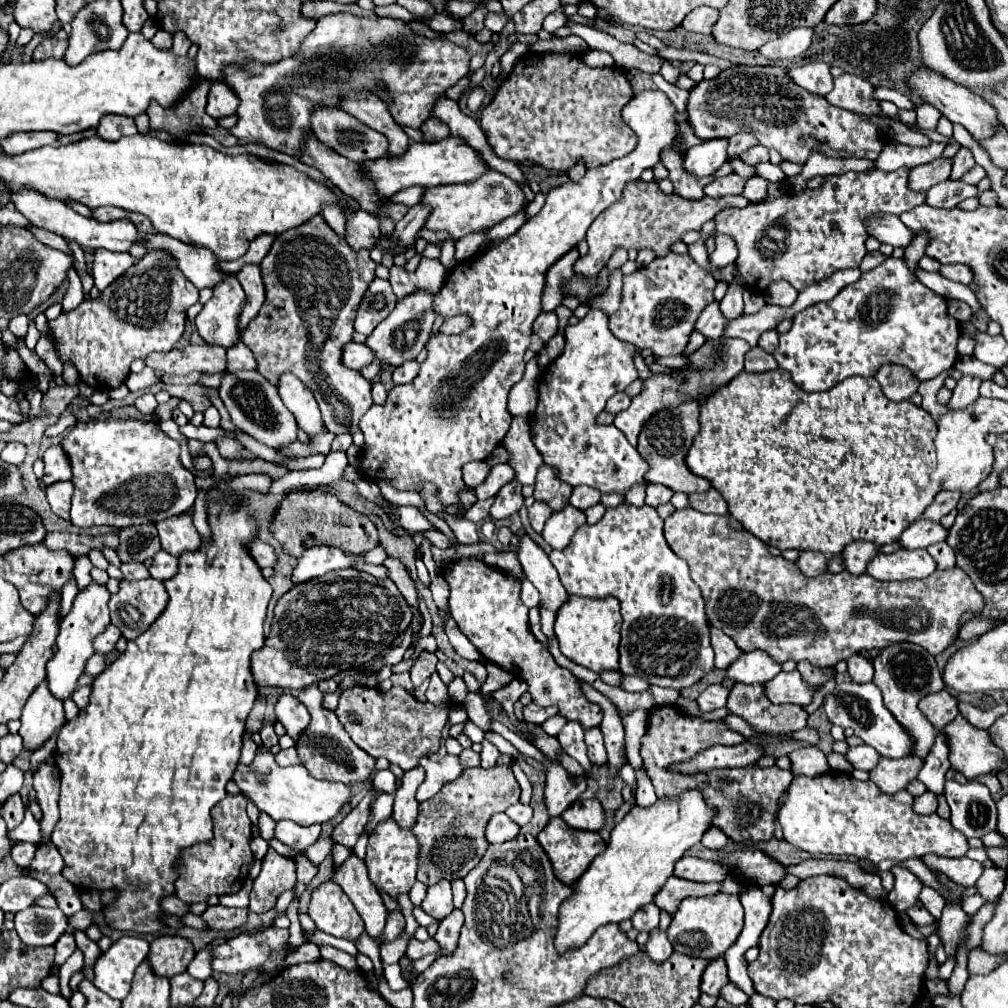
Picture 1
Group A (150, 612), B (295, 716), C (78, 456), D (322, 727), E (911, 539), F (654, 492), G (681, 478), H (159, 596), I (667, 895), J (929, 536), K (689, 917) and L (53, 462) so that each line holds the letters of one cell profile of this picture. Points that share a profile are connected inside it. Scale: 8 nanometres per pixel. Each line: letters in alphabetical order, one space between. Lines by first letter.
A H
B
C
D
E J
F
G
I
K
L

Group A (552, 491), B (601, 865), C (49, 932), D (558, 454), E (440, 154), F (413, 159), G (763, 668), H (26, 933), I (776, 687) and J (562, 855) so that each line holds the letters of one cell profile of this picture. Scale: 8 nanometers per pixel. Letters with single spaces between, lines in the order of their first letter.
A
B
C H
D
E F
G
I
J

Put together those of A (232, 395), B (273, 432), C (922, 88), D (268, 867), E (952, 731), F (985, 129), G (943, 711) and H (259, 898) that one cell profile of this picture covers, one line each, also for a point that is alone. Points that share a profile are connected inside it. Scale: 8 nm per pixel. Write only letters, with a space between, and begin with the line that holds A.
A B
C F
D H
E
G

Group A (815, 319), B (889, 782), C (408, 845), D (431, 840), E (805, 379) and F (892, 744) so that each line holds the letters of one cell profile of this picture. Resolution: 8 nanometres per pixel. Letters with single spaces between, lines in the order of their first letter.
A E
B
C
D
F

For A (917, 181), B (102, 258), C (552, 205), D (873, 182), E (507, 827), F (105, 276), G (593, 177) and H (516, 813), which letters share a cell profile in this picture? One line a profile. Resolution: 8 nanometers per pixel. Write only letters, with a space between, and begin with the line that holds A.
A
B F
C G
D
E
H

